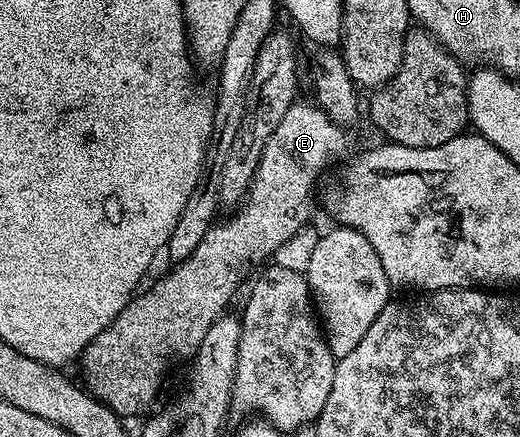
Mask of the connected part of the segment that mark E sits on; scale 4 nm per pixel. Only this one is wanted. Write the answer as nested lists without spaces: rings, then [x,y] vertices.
[[[298,99],[293,102],[293,106],[287,111],[287,115],[283,115],[283,119],[279,123],[279,127],[275,127],[275,131],[271,131],[271,135],[267,139],[267,147],[263,147],[263,155],[259,159],[259,167],[253,176],[253,182],[249,188],[249,193],[245,196],[244,201],[236,206],[235,211],[229,218],[218,220],[209,228],[207,235],[203,235],[203,239],[199,242],[199,247],[195,247],[195,251],[191,251],[191,255],[187,255],[187,259],[176,262],[172,266],[173,270],[166,275],[162,281],[157,281],[150,287],[149,293],[144,291],[138,292],[132,301],[128,301],[123,307],[123,311],[119,311],[119,315],[107,328],[85,348],[85,352],[79,358],[79,366],[81,365],[81,373],[85,376],[83,381],[84,388],[88,390],[94,397],[107,405],[111,411],[122,419],[133,417],[136,413],[141,413],[153,400],[157,397],[157,392],[161,389],[161,384],[165,381],[165,372],[169,369],[173,357],[185,356],[186,359],[192,358],[196,354],[197,349],[203,343],[203,335],[207,335],[207,331],[211,331],[211,323],[215,323],[228,309],[229,300],[233,297],[233,292],[237,289],[237,284],[241,281],[241,268],[244,265],[253,265],[256,261],[261,261],[264,257],[272,258],[276,254],[277,249],[283,243],[287,243],[287,239],[291,239],[291,235],[298,233],[300,229],[306,228],[310,224],[309,221],[313,217],[313,188],[317,185],[317,180],[321,177],[321,172],[332,163],[336,157],[341,157],[349,149],[349,137],[344,128],[336,125],[328,114],[324,113],[315,103],[307,102],[304,99]]]

